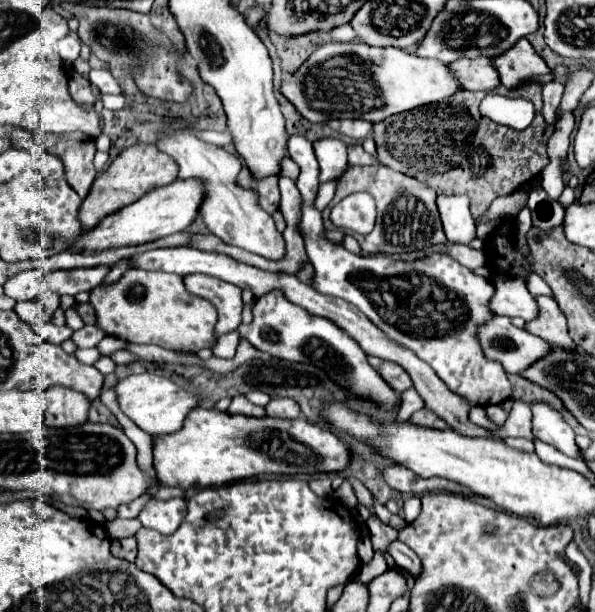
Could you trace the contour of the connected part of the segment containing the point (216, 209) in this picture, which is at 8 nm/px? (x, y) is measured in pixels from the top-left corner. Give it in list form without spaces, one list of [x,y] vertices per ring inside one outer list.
[[[168,130],[168,132],[158,132],[156,136],[158,136],[156,148],[176,160],[178,178],[198,176],[204,180],[208,194],[200,208],[200,214],[202,214],[208,230],[214,236],[218,236],[224,244],[244,248],[244,250],[264,256],[268,260],[284,258],[284,254],[286,254],[284,238],[276,230],[272,216],[266,214],[258,206],[258,196],[252,190],[244,190],[234,184],[234,180],[242,168],[242,162],[236,154],[226,152],[220,146],[214,146],[214,144],[208,144],[208,142],[196,138],[190,130]]]

